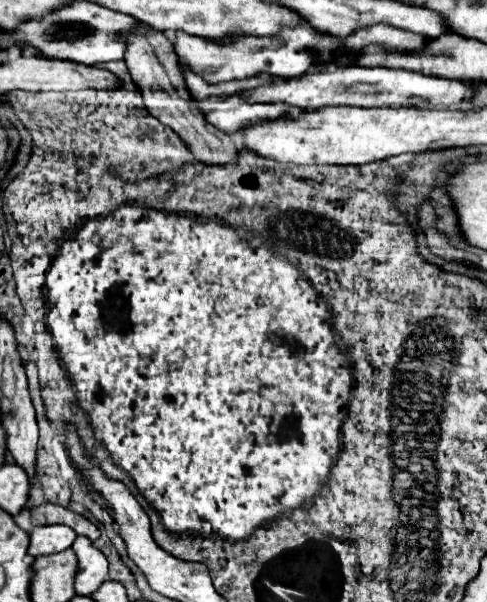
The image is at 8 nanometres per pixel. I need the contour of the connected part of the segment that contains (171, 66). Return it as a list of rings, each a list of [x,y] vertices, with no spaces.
[[[139,25],[135,29],[135,33],[129,35],[129,39],[127,39],[125,63],[129,67],[133,81],[137,83],[137,87],[143,93],[147,111],[153,117],[157,117],[163,125],[171,127],[177,135],[181,135],[181,139],[189,145],[189,149],[193,151],[197,161],[207,163],[207,165],[223,165],[223,163],[235,161],[237,151],[243,147],[241,137],[227,135],[227,133],[215,129],[211,123],[207,123],[207,119],[195,107],[195,101],[191,99],[191,95],[185,87],[185,81],[183,81],[183,75],[181,75],[181,69],[177,63],[177,55],[173,55],[173,45],[161,31],[155,31],[149,25]]]

